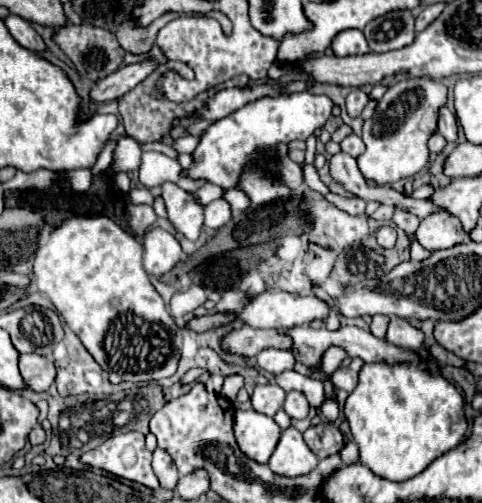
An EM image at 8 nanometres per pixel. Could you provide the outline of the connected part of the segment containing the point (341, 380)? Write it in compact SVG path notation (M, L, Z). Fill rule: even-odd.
M352 359L352 363L348 367L340 367L336 369L336 373L332 375L332 383L336 389L344 389L344 391L354 391L356 383L358 383L358 375L360 375L360 367L364 365L362 359Z

